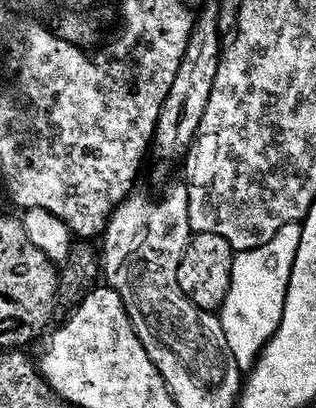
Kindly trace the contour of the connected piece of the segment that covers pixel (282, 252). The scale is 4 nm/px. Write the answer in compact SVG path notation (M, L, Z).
M300 222L282 224L278 232L266 244L249 250L238 250L232 255L232 271L230 272L230 288L226 292L226 300L220 305L218 317L222 324L222 332L226 332L226 344L230 344L230 353L242 372L247 372L256 364L264 345L272 338L273 332L280 327L286 288L290 280L290 268L294 268L294 252L298 252L300 240Z

